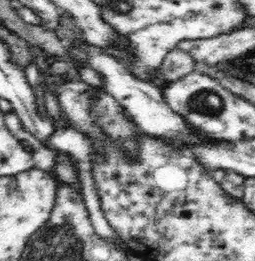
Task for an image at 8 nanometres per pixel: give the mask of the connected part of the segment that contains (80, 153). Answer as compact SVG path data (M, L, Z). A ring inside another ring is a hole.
M69 126L55 130L47 138L47 145L52 150L70 153L82 166L89 167L94 161L94 142L86 134Z

